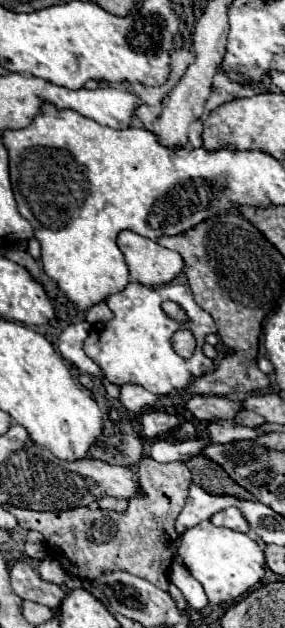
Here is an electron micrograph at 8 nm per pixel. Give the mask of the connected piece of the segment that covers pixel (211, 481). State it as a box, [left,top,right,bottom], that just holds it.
[187,454,255,500]

